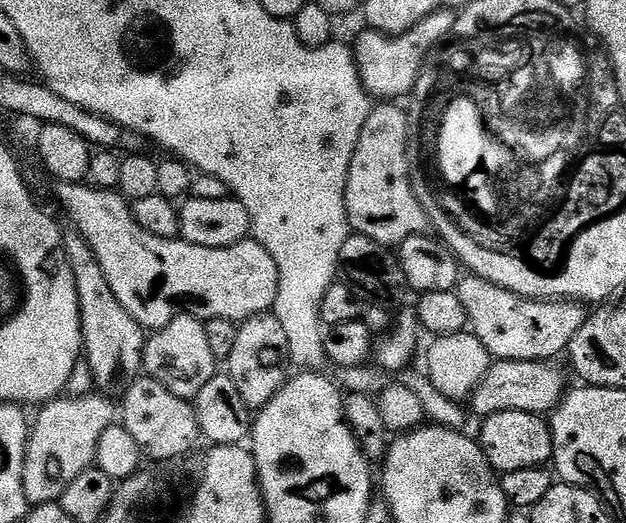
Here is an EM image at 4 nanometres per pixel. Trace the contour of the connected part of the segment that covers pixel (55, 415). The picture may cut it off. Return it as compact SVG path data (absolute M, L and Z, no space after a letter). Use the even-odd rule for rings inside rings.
M93 391L85 397L61 396L49 401L30 425L28 445L24 449L24 474L22 483L26 487L29 506L50 505L60 497L82 475L82 471L93 468L96 463L98 439L102 431L114 424L118 409L113 398ZM100 396L100 397L99 397Z

